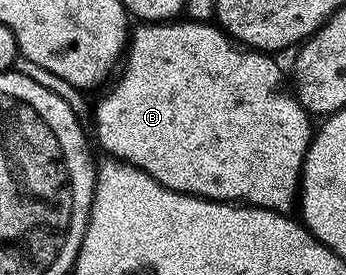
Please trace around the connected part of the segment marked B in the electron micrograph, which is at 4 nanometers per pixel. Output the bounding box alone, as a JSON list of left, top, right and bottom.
[94,19,314,214]

